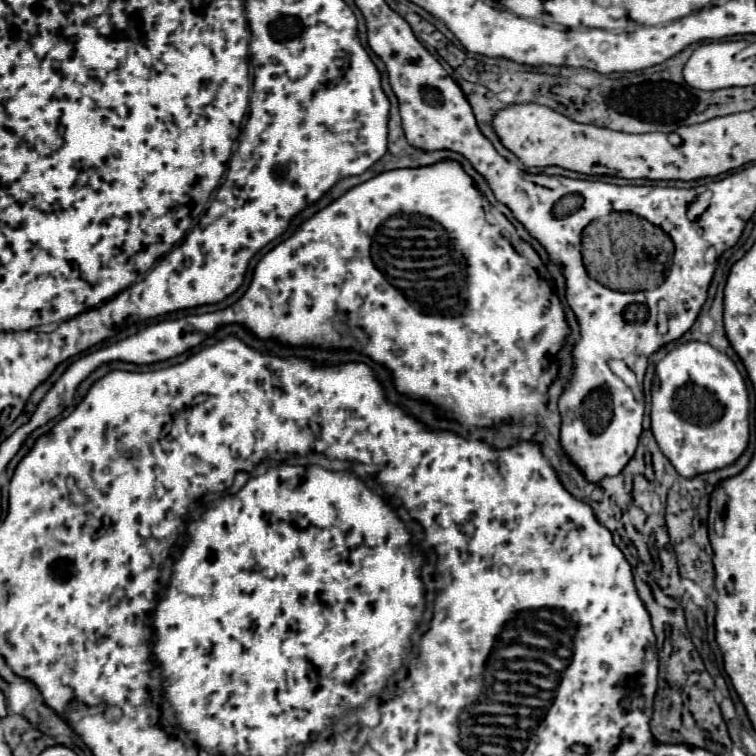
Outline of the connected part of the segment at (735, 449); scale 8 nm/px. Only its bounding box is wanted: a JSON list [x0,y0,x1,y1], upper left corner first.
[651,341,749,477]

